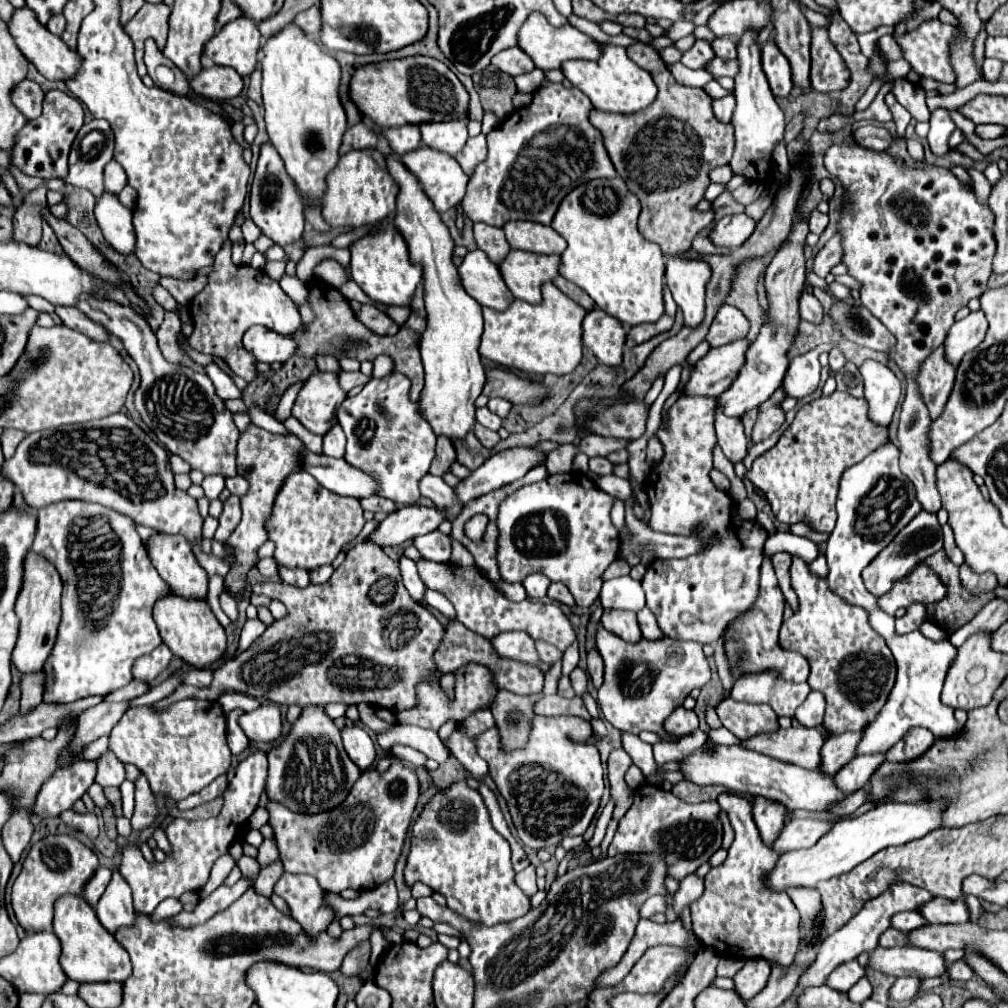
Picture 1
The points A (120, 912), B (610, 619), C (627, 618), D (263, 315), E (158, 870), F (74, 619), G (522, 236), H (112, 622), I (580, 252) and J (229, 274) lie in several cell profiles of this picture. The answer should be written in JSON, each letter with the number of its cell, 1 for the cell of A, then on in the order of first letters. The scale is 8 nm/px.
{"A":1,"B":2,"C":2,"D":3,"E":4,"F":5,"G":6,"H":5,"I":7,"J":3}

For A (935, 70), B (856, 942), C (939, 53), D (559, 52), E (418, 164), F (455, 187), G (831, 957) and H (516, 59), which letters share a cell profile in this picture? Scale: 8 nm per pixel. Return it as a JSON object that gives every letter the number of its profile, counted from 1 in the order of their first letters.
{"A":1,"B":2,"C":1,"D":3,"E":4,"F":4,"G":2,"H":5}

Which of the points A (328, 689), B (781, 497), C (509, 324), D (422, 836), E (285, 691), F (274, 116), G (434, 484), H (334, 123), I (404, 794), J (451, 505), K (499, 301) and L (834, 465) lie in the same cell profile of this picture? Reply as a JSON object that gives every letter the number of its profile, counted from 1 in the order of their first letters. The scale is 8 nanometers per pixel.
{"A":1,"B":2,"C":3,"D":4,"E":1,"F":5,"G":6,"H":5,"I":7,"J":6,"K":8,"L":2}

